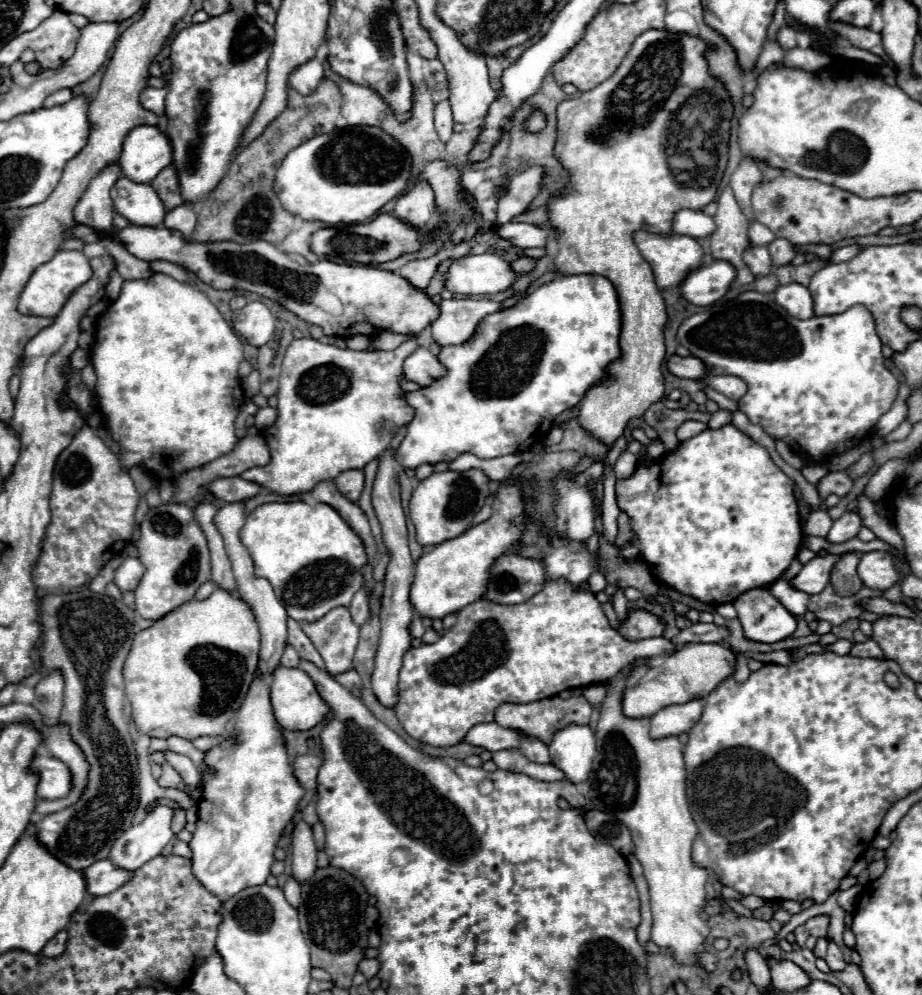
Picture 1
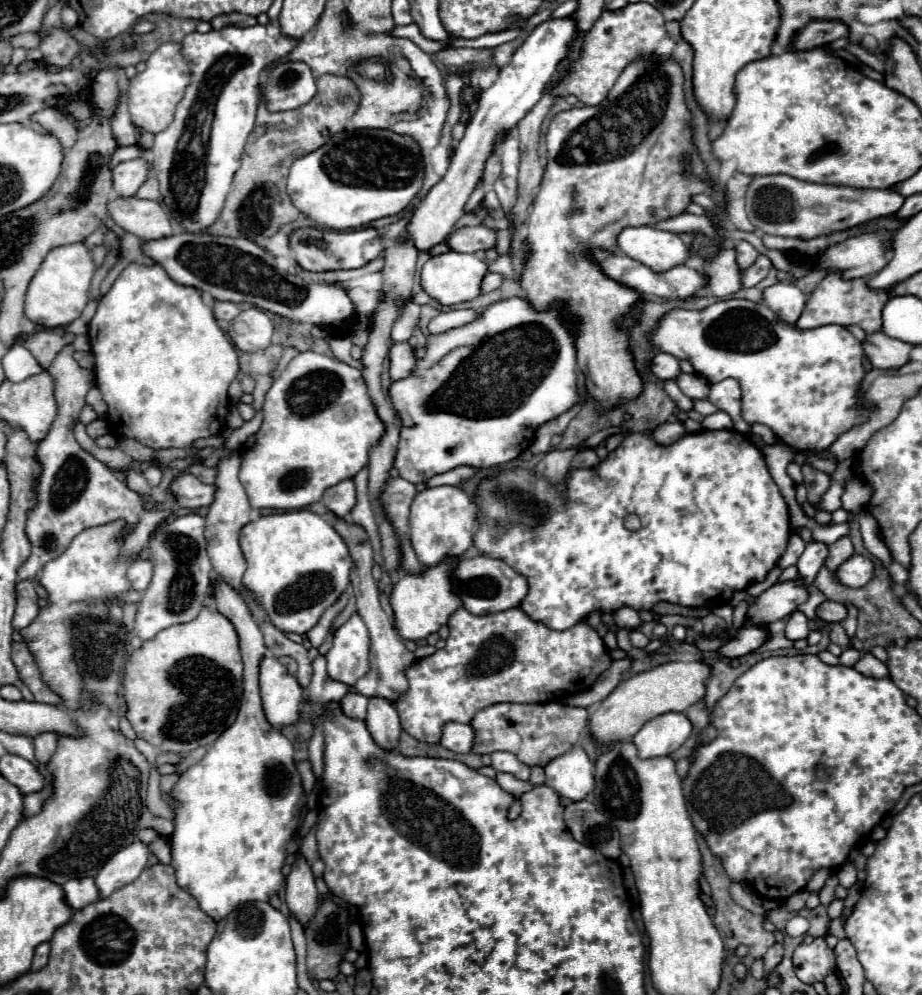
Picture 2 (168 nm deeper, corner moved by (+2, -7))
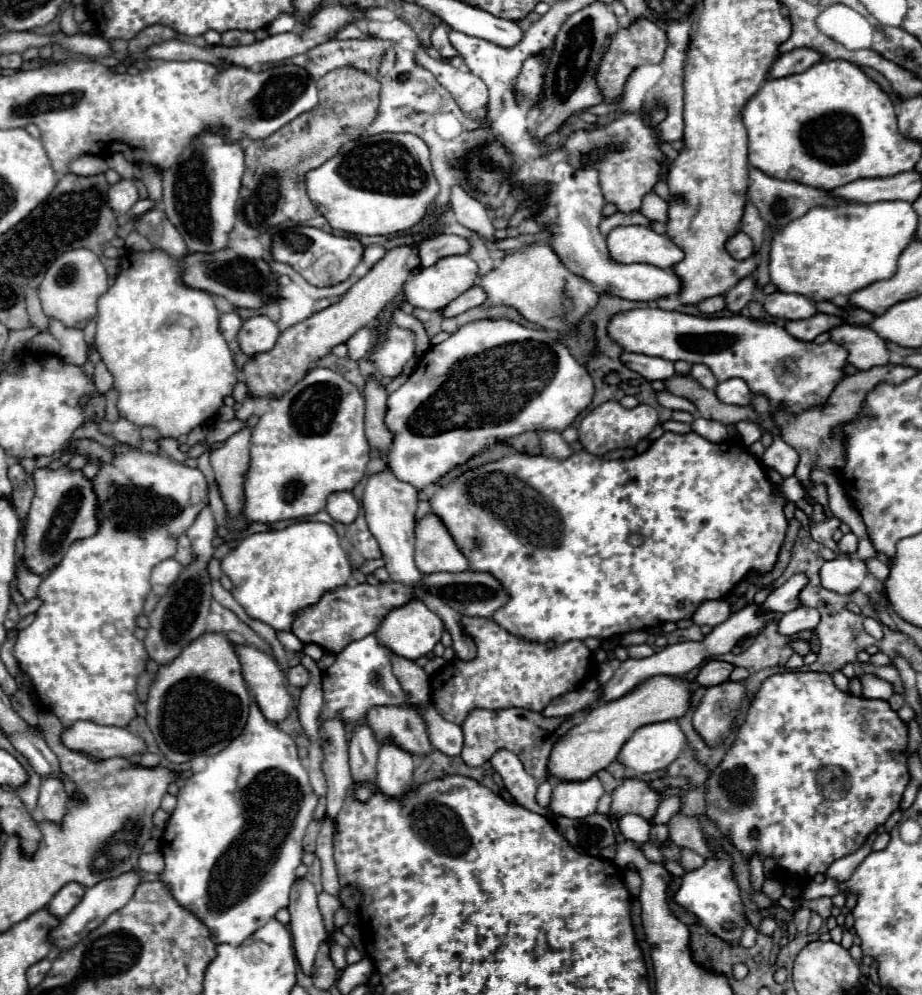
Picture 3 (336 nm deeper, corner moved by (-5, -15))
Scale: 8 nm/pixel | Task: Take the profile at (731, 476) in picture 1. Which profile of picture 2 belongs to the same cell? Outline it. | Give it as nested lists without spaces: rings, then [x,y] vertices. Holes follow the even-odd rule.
[[[702,429],[698,433],[686,433],[670,445],[658,445],[652,437],[652,431],[630,433],[612,453],[608,453],[608,457],[598,467],[568,471],[564,493],[556,485],[550,485],[546,479],[538,477],[534,473],[534,469],[524,469],[524,467],[498,469],[498,471],[486,475],[478,483],[478,487],[474,491],[474,503],[478,507],[478,513],[476,513],[478,531],[474,533],[474,549],[480,555],[488,555],[488,557],[506,561],[516,573],[526,577],[528,593],[520,601],[518,609],[522,609],[530,619],[544,623],[546,627],[550,627],[554,631],[570,629],[572,625],[586,619],[592,611],[616,611],[620,607],[632,607],[636,611],[642,611],[642,609],[652,609],[660,601],[678,603],[684,607],[710,607],[710,609],[728,605],[734,591],[746,589],[750,583],[766,579],[768,571],[772,567],[776,567],[778,559],[786,551],[788,537],[790,537],[790,513],[788,513],[784,497],[780,495],[780,489],[776,487],[776,483],[766,467],[764,455],[750,441],[750,437],[738,433],[736,429],[722,429],[722,431]],[[630,513],[638,515],[642,521],[642,529],[636,533],[628,531],[624,527],[624,517]]]

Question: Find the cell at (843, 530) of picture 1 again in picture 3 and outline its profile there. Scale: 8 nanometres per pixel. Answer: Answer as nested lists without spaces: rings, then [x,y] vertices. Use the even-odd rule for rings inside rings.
[[[805,573],[793,575],[787,583],[783,583],[781,587],[777,587],[767,597],[767,601],[763,603],[763,607],[771,609],[771,611],[777,611],[777,613],[789,613],[789,611],[801,607],[799,593],[805,589],[805,583],[809,583],[809,579],[807,579]]]

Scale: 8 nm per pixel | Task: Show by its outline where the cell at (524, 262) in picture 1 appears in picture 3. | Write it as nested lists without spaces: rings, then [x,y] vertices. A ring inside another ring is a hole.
[[[473,285],[469,291],[459,295],[453,303],[449,303],[441,313],[443,317],[455,317],[467,309],[473,309],[477,305],[485,303],[485,291],[481,291],[481,285]]]

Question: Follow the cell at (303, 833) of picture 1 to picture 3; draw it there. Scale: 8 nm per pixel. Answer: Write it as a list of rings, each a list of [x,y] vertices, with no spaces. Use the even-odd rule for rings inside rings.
[[[297,879],[291,889],[291,935],[295,945],[297,961],[303,969],[303,973],[309,975],[313,967],[313,959],[317,953],[317,947],[329,939],[329,931],[323,925],[323,917],[317,907],[317,891],[307,879]]]

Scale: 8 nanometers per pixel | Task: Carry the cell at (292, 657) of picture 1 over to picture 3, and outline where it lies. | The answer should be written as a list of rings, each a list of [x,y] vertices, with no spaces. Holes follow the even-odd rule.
[[[295,665],[287,671],[287,679],[293,687],[305,687],[309,681],[309,671],[303,665]]]

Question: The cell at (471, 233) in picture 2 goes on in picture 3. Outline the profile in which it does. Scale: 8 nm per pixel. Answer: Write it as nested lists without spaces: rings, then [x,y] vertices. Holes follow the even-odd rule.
[[[437,235],[433,239],[425,239],[419,245],[421,267],[431,267],[437,259],[445,259],[449,255],[467,255],[469,249],[471,241],[459,235]]]

